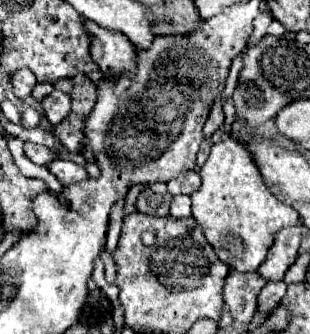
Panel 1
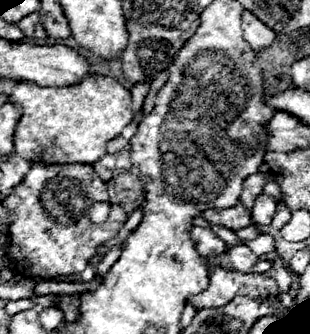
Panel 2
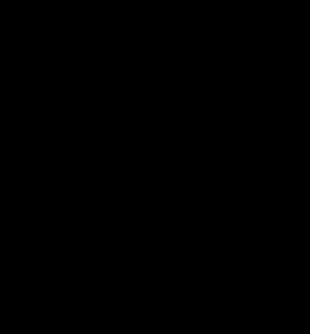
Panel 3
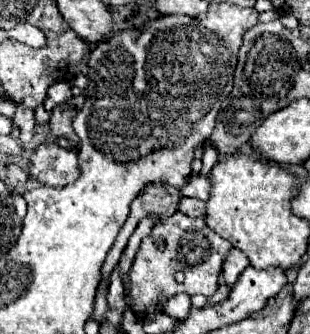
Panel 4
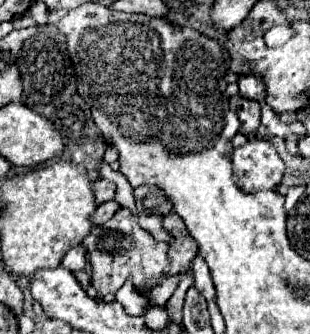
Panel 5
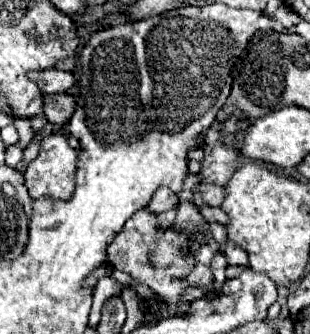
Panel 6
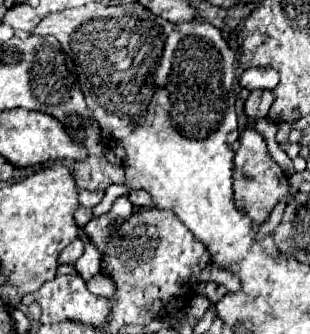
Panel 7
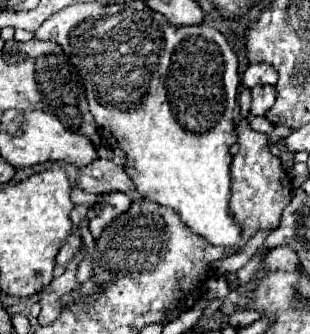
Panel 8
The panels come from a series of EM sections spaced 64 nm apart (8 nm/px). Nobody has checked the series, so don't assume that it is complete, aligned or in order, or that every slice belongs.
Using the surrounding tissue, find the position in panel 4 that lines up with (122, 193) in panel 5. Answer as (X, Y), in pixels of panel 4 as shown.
(187, 193)

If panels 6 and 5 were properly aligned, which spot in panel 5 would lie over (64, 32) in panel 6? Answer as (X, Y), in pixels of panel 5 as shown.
(245, 32)

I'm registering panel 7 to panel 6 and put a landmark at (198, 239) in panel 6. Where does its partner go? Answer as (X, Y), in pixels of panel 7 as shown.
(111, 239)

